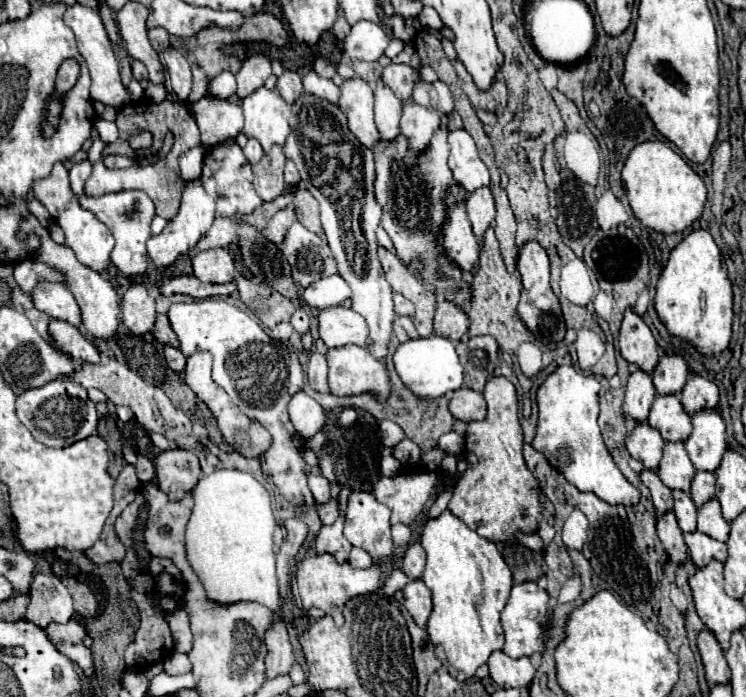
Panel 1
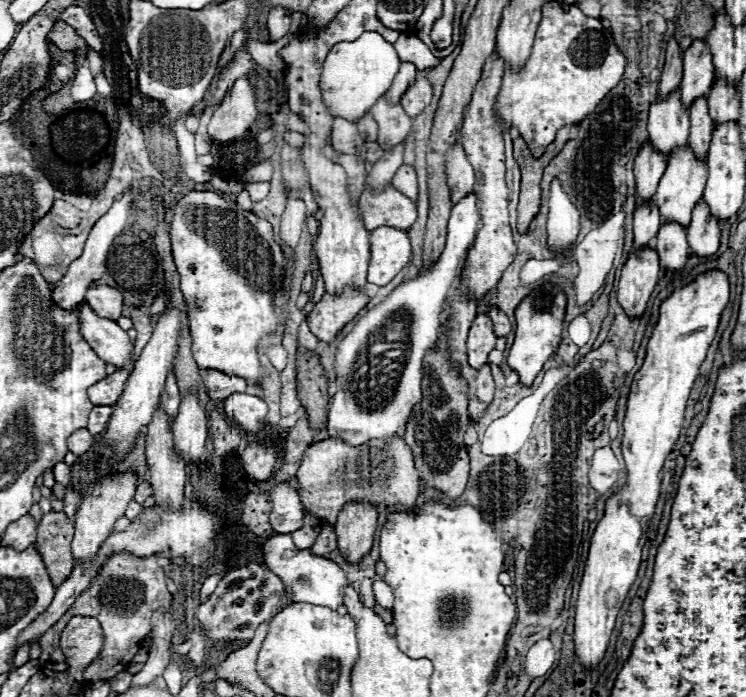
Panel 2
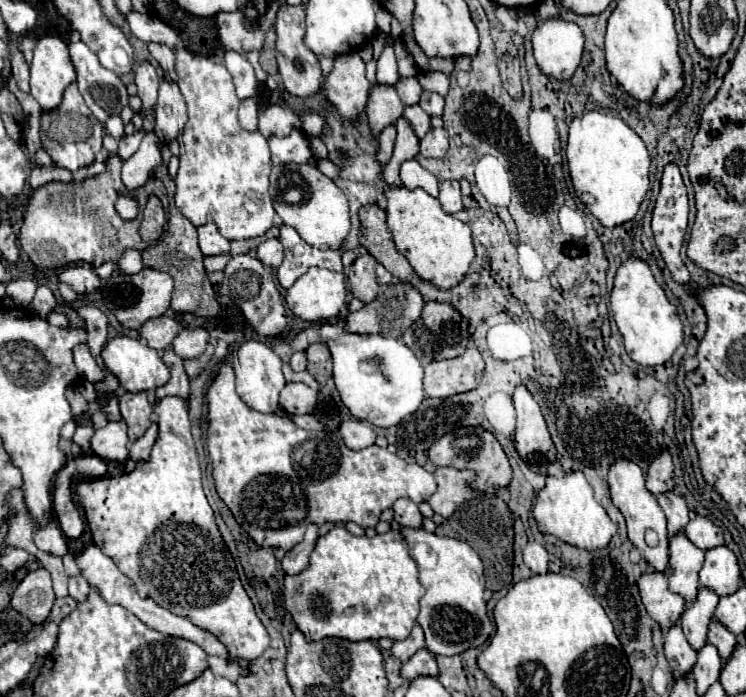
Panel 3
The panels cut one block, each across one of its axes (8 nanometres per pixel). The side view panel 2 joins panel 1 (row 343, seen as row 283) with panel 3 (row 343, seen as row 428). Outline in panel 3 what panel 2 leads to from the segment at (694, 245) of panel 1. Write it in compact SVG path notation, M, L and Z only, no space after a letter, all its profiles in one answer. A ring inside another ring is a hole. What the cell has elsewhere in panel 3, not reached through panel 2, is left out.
M630 258L618 268L610 294L610 308L628 356L642 366L658 366L668 362L674 350L682 344L684 332L676 308L668 302L664 290L658 286L644 260Z

